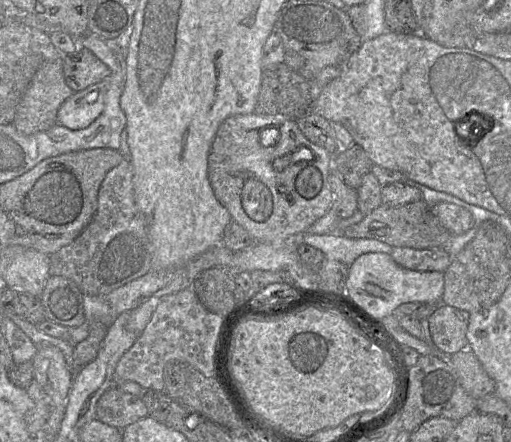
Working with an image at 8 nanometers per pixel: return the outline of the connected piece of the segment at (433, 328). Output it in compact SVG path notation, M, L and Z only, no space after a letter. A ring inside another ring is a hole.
M440 303L428 318L429 331L434 345L443 353L443 358L468 348L466 332L468 328L470 313L453 306Z

